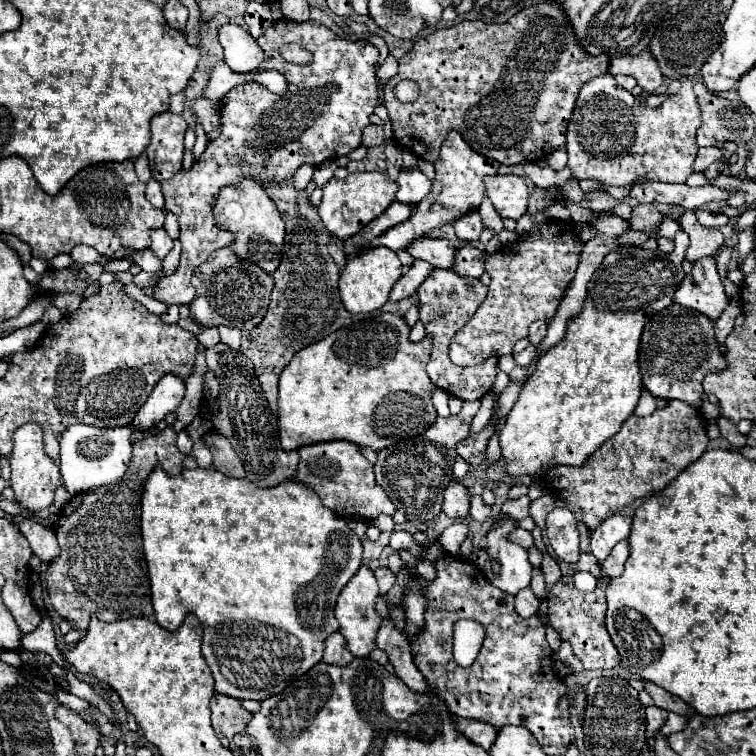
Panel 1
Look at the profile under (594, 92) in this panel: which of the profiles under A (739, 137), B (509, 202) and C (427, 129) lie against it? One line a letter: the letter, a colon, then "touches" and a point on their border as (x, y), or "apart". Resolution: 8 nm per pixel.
A: touches (700, 115)
B: apart
C: touches (575, 103)

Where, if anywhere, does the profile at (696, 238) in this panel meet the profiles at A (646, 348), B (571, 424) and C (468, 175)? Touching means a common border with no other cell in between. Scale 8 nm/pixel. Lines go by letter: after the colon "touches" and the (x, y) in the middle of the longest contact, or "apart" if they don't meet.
A: apart
B: touches (689, 241)
C: apart

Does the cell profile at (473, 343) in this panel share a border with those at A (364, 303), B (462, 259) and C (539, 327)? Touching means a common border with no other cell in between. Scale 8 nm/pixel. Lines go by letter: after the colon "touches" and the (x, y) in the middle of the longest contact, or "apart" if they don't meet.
A: apart
B: touches (483, 264)
C: touches (534, 321)

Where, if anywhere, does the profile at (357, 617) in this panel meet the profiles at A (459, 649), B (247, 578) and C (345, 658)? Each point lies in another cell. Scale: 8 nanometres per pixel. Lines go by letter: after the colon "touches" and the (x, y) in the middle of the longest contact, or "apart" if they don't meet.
A: apart
B: touches (338, 596)
C: touches (346, 643)

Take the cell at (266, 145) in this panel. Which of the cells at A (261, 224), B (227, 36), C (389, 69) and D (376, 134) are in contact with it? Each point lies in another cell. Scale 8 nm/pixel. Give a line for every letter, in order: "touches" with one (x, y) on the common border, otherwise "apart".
A: touches (218, 196)
B: touches (262, 51)
C: touches (376, 84)
D: touches (362, 132)

